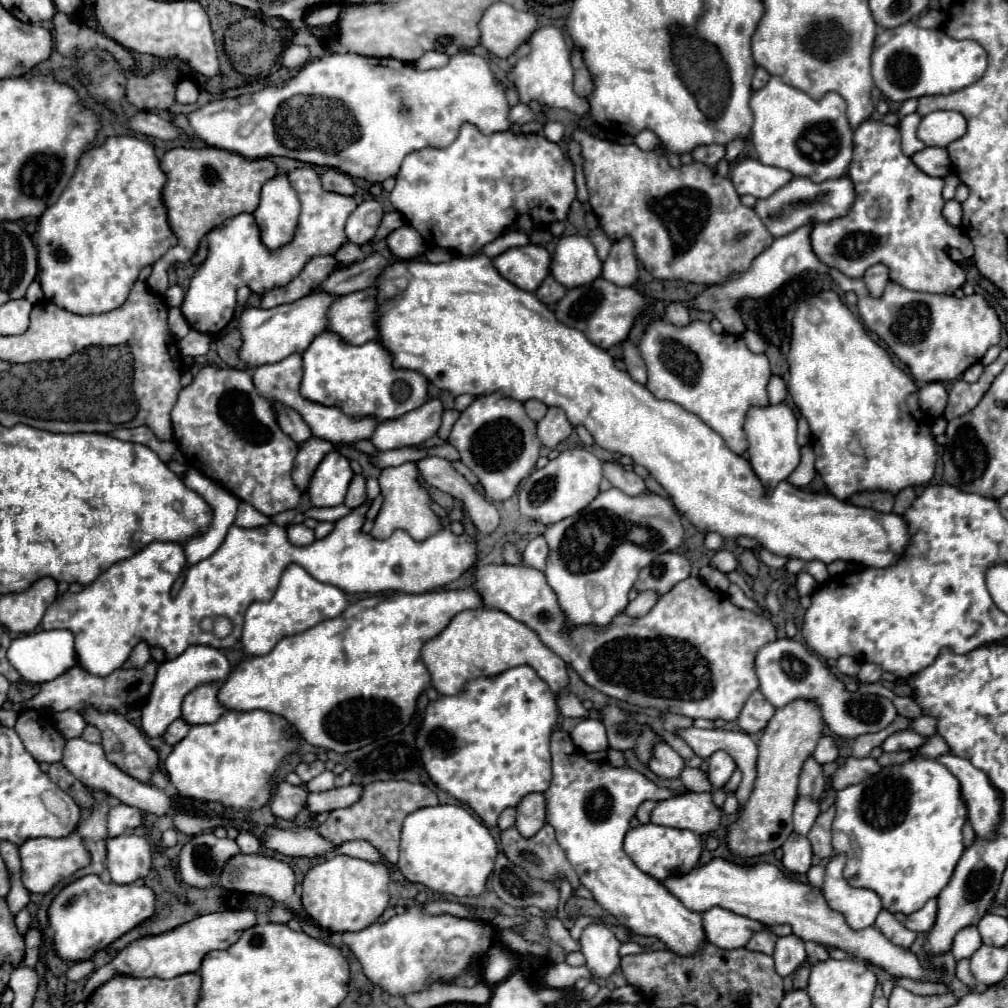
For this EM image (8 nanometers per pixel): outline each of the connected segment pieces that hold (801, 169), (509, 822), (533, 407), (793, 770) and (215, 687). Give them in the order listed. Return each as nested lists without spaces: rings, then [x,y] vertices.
[[[772,76],[764,88],[752,94],[750,108],[754,112],[750,140],[762,164],[784,168],[812,182],[824,182],[846,174],[852,160],[854,130],[848,126],[846,102],[840,94],[828,92],[822,100],[812,100],[808,94]]]
[[[506,808],[500,818],[498,818],[498,828],[500,830],[506,830],[506,828],[512,828],[516,822],[516,810],[514,808]]]
[[[528,400],[528,402],[524,404],[524,408],[526,408],[526,414],[528,414],[534,422],[538,422],[540,418],[544,418],[544,414],[546,414],[546,410],[548,410],[548,406],[542,404],[542,402],[538,402],[538,400]]]
[[[796,700],[776,710],[758,742],[758,776],[750,798],[740,806],[738,820],[726,832],[726,846],[734,856],[756,858],[768,854],[780,848],[788,834],[792,834],[792,808],[798,796],[798,776],[804,762],[814,754],[822,728],[824,724],[818,706],[810,700]]]
[[[208,682],[196,686],[182,702],[182,718],[188,724],[212,724],[218,722],[228,708],[220,704],[218,692],[222,682]]]

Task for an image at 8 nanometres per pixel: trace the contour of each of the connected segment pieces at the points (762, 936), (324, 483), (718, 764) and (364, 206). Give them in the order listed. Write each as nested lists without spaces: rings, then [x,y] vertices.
[[[758,930],[756,934],[752,934],[752,938],[750,938],[750,942],[746,944],[746,948],[748,948],[748,950],[762,952],[762,954],[772,954],[776,940],[778,940],[778,936],[772,934],[770,930]]]
[[[338,450],[326,454],[308,486],[308,496],[312,504],[318,508],[340,506],[344,502],[352,476],[354,472],[348,458],[344,458]]]
[[[722,750],[714,752],[708,758],[708,778],[714,784],[714,788],[722,788],[728,782],[728,778],[732,776],[734,770],[736,770],[734,760],[726,752],[722,752]]]
[[[376,200],[360,202],[360,206],[348,216],[348,222],[346,222],[348,240],[358,246],[370,242],[382,220],[382,214],[384,210]]]

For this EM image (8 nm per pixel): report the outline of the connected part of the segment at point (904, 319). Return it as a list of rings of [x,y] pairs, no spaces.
[[[830,268],[828,272],[834,282],[842,288],[842,290],[854,290],[858,294],[858,312],[860,318],[864,320],[864,324],[876,332],[888,346],[890,350],[896,354],[896,358],[900,362],[904,362],[910,368],[910,374],[918,380],[918,382],[946,382],[946,380],[958,380],[960,374],[964,374],[970,366],[974,366],[976,362],[982,360],[984,352],[1000,342],[1000,334],[1002,334],[1002,324],[994,312],[994,308],[988,304],[988,300],[984,296],[964,296],[964,298],[956,298],[956,296],[936,296],[936,294],[926,294],[926,292],[912,292],[896,282],[888,282],[884,296],[882,298],[872,298],[866,292],[864,280],[854,280],[844,276],[840,270]]]

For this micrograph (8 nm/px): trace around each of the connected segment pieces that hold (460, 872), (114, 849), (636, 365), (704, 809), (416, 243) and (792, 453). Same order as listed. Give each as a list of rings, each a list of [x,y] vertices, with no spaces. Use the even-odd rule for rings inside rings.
[[[432,806],[406,816],[402,824],[398,868],[410,882],[424,884],[440,894],[464,898],[478,896],[486,890],[496,854],[498,848],[488,826],[476,820],[468,810],[462,806]]]
[[[122,834],[106,840],[106,868],[116,884],[132,884],[148,876],[152,868],[150,844],[142,836]]]
[[[628,340],[624,342],[624,362],[626,362],[626,372],[640,384],[646,384],[646,364],[638,354],[638,348],[634,348]]]
[[[688,792],[684,796],[660,800],[652,810],[650,822],[670,828],[688,828],[696,834],[706,834],[718,828],[720,810],[712,804],[710,794]]]
[[[404,224],[402,228],[394,230],[388,238],[386,238],[392,254],[398,260],[414,260],[414,258],[422,258],[426,252],[426,244],[420,238],[420,234],[416,230],[412,230],[412,226]]]
[[[786,404],[750,408],[746,414],[744,432],[748,436],[748,460],[752,470],[760,478],[762,486],[772,492],[800,464],[800,446],[796,444],[796,416]]]

